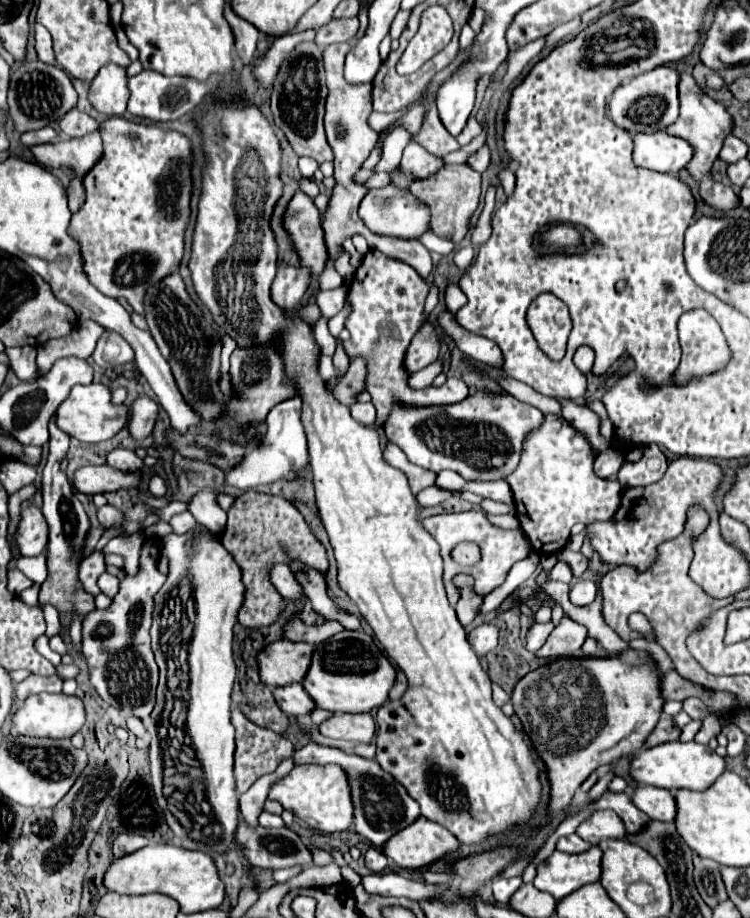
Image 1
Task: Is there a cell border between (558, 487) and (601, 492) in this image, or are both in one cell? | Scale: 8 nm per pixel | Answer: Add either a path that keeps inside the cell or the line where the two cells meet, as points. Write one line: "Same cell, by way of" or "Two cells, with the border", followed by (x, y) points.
Same cell, by way of (579, 493)

